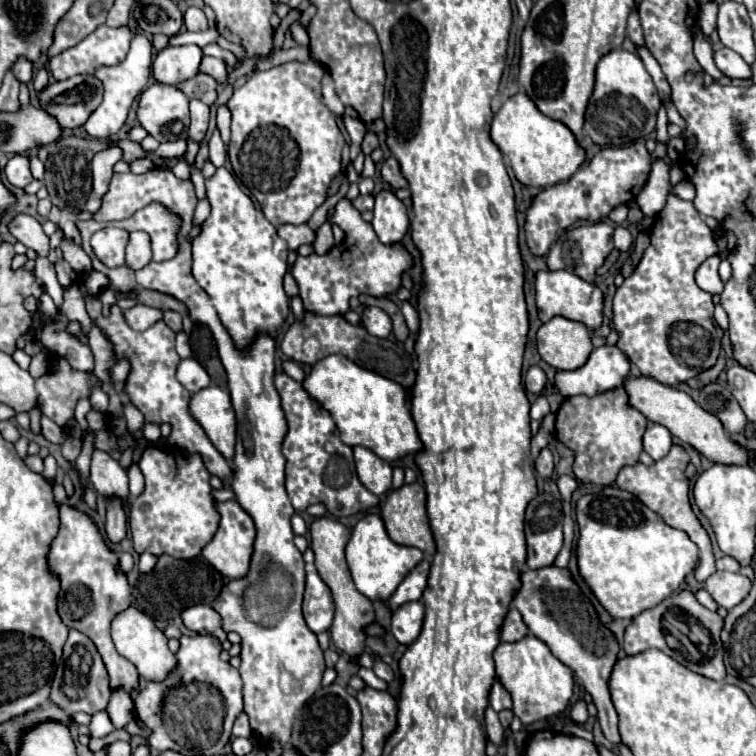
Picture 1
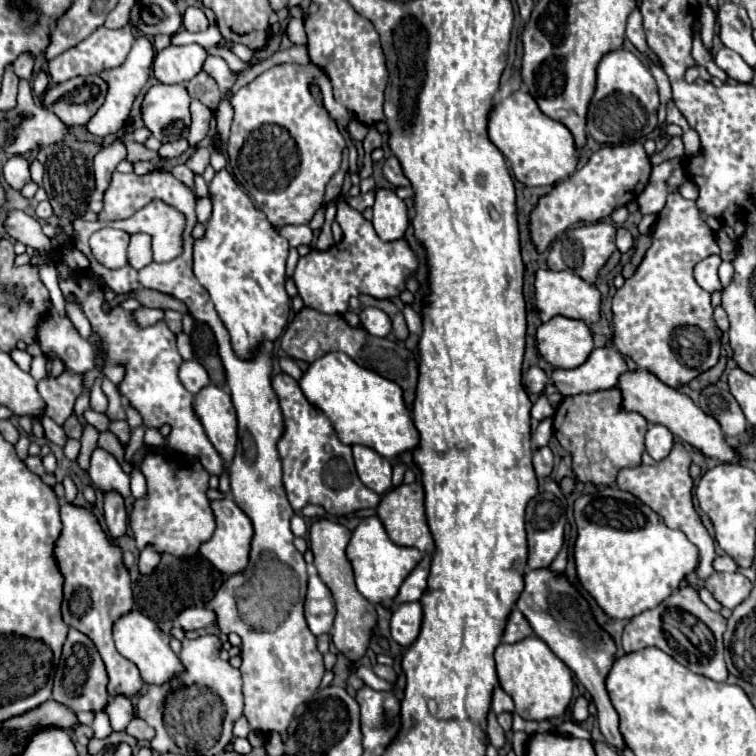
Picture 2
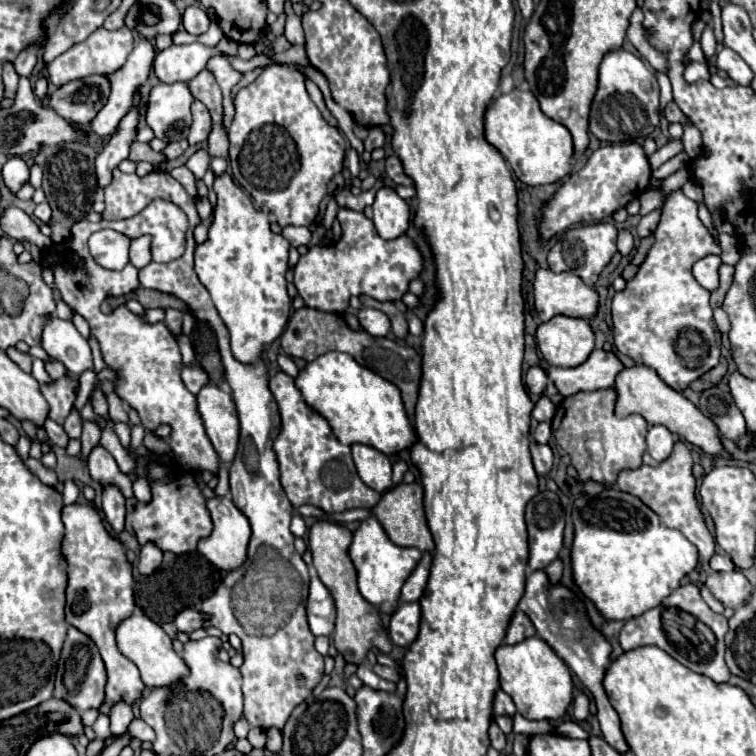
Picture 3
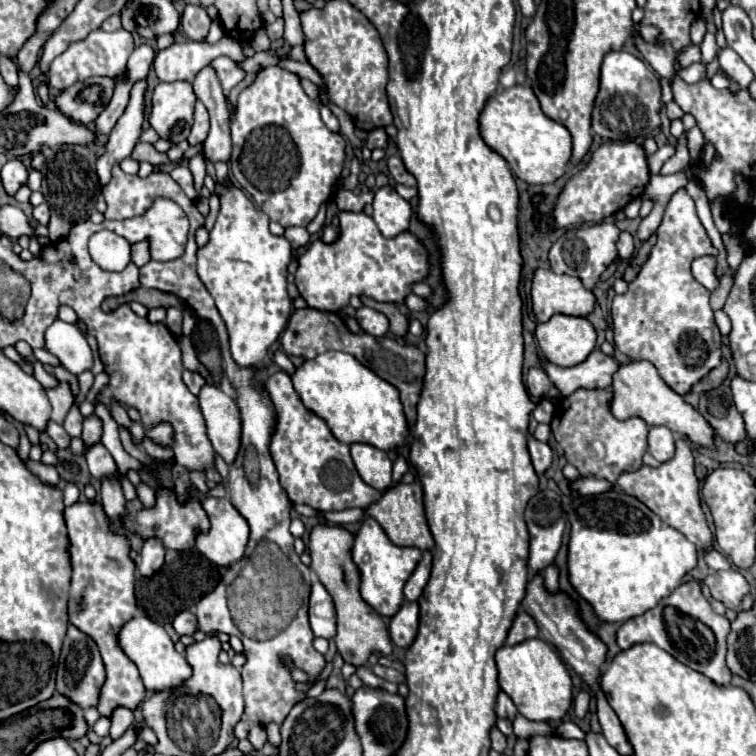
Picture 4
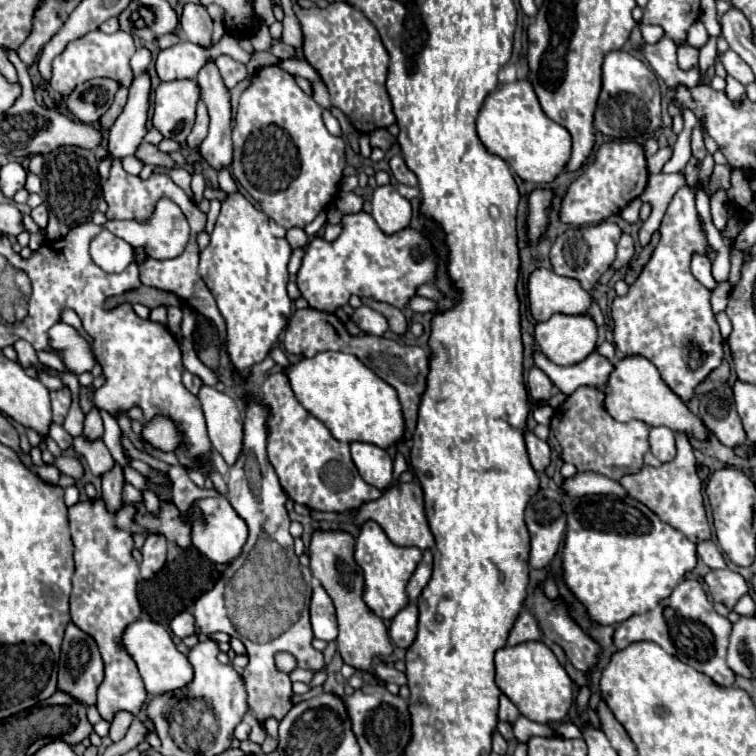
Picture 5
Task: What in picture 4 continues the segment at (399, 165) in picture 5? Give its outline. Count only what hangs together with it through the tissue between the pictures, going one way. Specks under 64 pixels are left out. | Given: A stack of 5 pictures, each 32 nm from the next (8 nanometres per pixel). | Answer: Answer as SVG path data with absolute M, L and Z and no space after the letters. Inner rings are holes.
M392 156L388 158L388 176L396 182L396 184L404 184L404 186L416 186L416 180L412 178L412 174L406 172L400 156Z

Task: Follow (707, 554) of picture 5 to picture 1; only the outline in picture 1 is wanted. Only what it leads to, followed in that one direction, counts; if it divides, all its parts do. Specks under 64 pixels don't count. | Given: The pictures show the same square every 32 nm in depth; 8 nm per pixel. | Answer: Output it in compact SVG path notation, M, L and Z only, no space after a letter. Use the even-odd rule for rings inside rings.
M724 556L724 558L720 558L720 560L716 560L716 568L718 570L726 570L726 572L740 572L740 562L738 560L734 560L732 556Z

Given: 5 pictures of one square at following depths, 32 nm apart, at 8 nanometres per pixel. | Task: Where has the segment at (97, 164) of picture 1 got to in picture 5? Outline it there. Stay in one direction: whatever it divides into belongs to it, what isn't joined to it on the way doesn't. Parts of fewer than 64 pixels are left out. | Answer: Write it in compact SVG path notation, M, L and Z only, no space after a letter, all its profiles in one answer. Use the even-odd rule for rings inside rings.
M150 76L134 78L130 86L128 104L122 114L110 128L108 138L108 156L98 162L98 174L102 180L108 180L112 160L122 160L136 152L138 144L146 134L146 114L148 114L148 94L150 94Z

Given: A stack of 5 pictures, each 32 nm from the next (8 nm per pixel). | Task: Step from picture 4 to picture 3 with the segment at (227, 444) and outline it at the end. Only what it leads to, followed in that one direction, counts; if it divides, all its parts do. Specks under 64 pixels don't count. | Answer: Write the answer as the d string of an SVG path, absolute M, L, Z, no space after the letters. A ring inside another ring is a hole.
M206 384L198 396L198 412L204 420L206 434L222 462L230 464L238 448L238 414L232 396L214 384Z

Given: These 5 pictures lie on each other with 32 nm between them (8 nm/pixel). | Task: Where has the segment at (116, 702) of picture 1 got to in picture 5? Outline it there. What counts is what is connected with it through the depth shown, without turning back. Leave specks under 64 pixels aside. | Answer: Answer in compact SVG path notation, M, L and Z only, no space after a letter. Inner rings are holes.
M126 710L116 712L116 716L112 720L112 726L110 726L110 738L112 738L112 742L116 742L116 740L120 740L124 736L124 732L132 724L132 720L134 720L134 716L130 712L126 712Z

